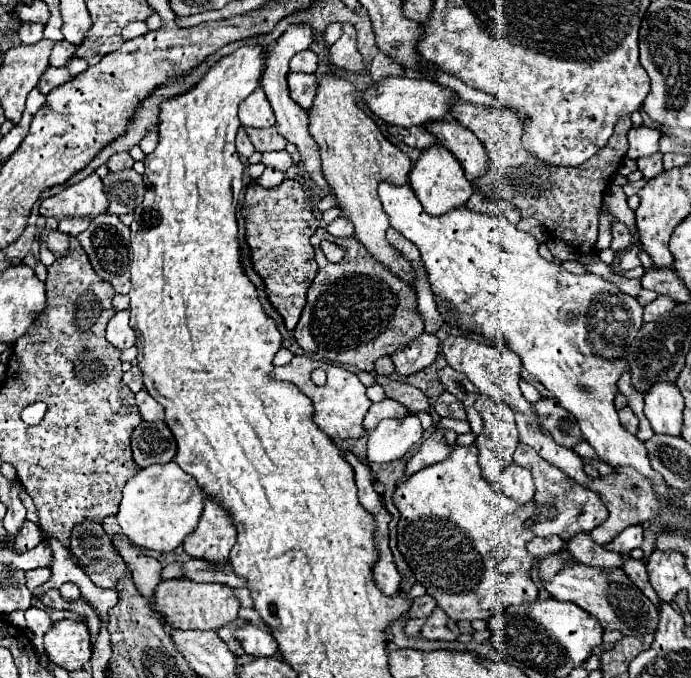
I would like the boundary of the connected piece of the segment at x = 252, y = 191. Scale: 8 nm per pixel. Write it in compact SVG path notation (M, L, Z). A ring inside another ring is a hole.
M284 179L276 189L262 189L258 183L250 183L244 195L242 217L246 221L246 241L252 251L254 269L264 279L268 299L284 317L286 329L292 331L306 303L306 291L318 273L310 235L320 223L312 213L310 197L294 179Z

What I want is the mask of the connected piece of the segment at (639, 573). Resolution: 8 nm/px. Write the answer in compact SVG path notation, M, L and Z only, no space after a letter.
M622 555L622 571L630 577L630 581L642 589L644 595L648 595L648 599L654 601L654 605L658 605L658 593L654 591L654 587L648 581L648 573L646 573L646 565L644 563L636 563L630 555Z

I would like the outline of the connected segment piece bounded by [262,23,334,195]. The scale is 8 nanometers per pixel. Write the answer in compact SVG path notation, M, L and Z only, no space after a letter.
M292 23L288 25L288 29L280 35L280 39L276 41L276 45L270 49L268 53L268 67L262 75L262 87L266 91L266 97L274 109L274 115L276 115L276 129L278 133L288 141L288 143L294 143L298 147L298 153L302 157L302 165L304 165L304 171L308 173L308 177L324 191L324 195L334 195L332 187L328 185L328 181L324 179L322 175L322 161L320 161L320 151L318 151L318 145L316 141L312 139L312 135L308 133L306 125L308 125L308 111L306 109L300 109L300 105L296 105L290 95L288 95L288 87L286 87L286 75L288 75L288 61L292 59L294 53L298 51L304 51L312 45L314 41L314 31L308 23Z

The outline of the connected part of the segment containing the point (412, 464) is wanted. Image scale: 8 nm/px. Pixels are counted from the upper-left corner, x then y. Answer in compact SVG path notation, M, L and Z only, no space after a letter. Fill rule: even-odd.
M432 431L432 435L420 445L420 449L408 459L406 463L406 477L414 475L416 471L440 463L448 459L452 449L456 447L456 433L454 431Z

